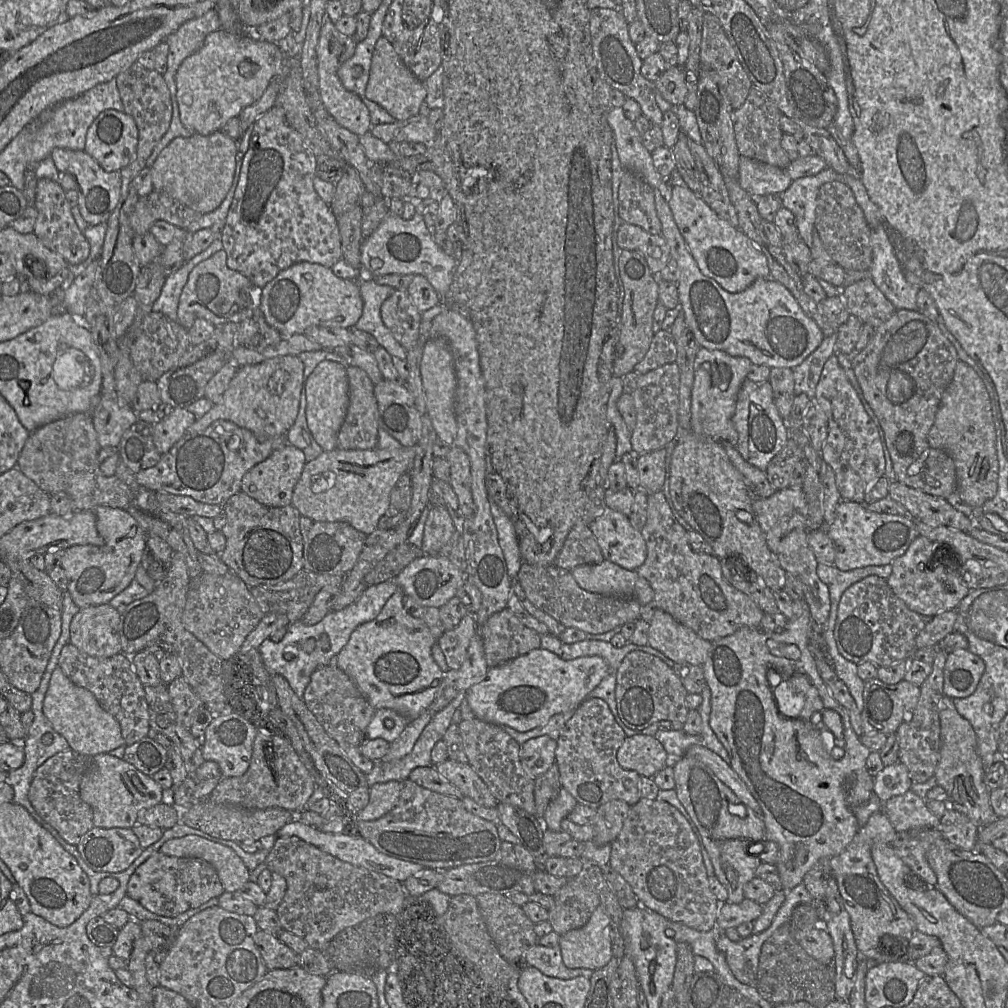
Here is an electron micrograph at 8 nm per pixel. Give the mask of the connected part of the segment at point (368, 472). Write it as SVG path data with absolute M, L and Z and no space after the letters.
M376 447L365 450L323 451L316 459L305 465L293 491L292 505L303 517L319 522L346 522L356 530L369 535L379 529L378 522L389 507L391 491L400 476L411 469L415 456L415 448L405 447L397 450Z

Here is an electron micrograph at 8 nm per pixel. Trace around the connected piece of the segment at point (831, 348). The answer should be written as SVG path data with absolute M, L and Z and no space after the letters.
M838 331L829 337L825 337L821 345L799 366L794 368L795 392L807 394L815 398L816 389L828 359L836 354Z

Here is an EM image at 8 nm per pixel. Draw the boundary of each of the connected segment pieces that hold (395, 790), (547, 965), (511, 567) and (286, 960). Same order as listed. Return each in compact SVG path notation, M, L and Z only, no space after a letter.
M400 781L376 783L369 787L370 799L365 808L357 813L357 819L377 820L390 812L397 804L400 792Z
M537 944L525 954L524 964L537 968L547 976L563 980L577 977L589 979L592 977L591 970L567 968L562 961L559 948L549 948L540 944Z
M490 501L490 507L498 534L499 544L507 564L508 574L513 579L516 579L522 565L522 559L519 554L518 538L513 520L493 501Z
M258 930L254 941L268 970L292 969L299 966L299 955L277 936Z

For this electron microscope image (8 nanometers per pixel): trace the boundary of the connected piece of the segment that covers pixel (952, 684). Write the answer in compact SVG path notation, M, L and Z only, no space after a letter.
M967 650L947 654L944 693L950 698L968 698L977 689L987 670L985 661Z

